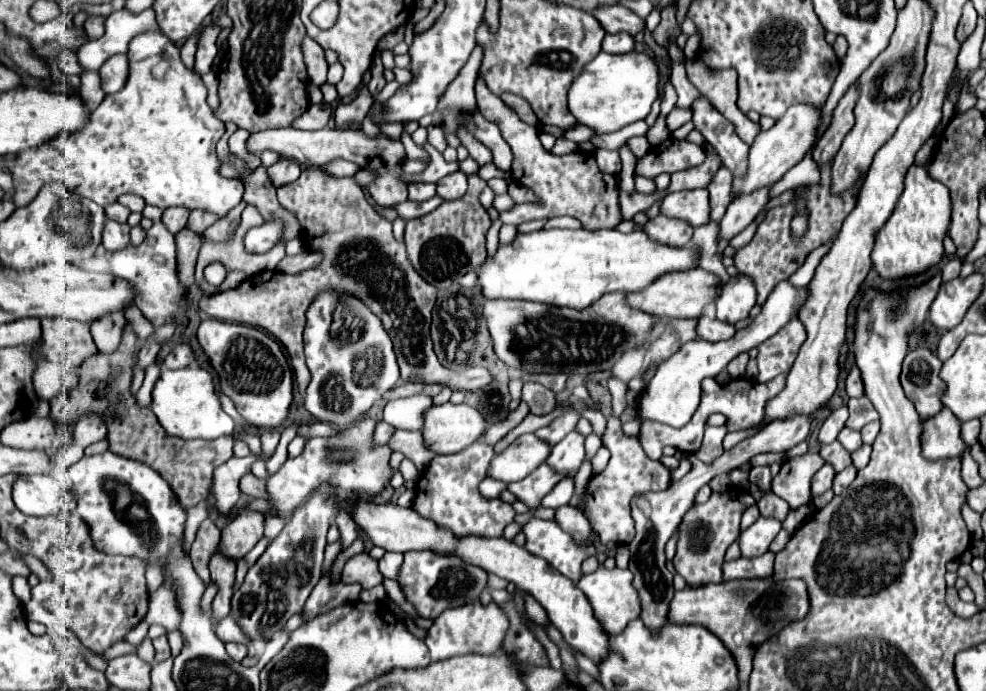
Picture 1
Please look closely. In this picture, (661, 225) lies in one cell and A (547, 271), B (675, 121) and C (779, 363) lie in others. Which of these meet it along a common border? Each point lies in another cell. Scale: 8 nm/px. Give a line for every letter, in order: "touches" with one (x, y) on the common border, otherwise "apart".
A: touches (663, 243)
B: apart
C: apart

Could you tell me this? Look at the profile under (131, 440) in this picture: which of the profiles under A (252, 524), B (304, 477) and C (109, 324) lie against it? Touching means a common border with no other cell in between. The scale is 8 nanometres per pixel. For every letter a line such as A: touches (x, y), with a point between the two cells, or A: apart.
A: apart
B: apart
C: touches (119, 343)

